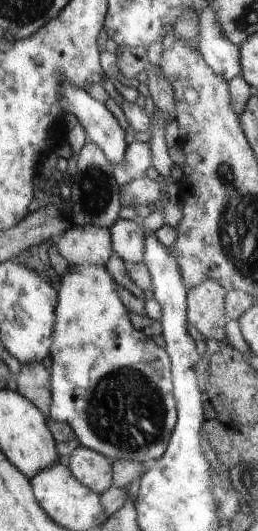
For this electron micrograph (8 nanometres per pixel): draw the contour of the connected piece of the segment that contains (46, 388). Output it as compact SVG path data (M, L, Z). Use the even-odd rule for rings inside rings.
M41 361L23 363L21 374L17 379L17 392L37 406L43 414L50 412L52 392L50 390L50 374Z

